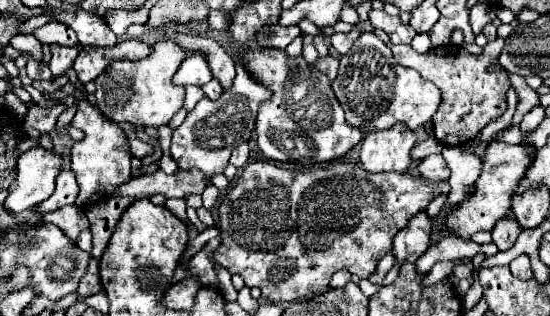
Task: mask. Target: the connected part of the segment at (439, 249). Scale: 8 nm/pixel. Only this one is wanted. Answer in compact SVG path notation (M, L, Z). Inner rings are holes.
M443 236L443 242L433 244L427 248L427 252L415 260L417 272L419 274L427 274L431 270L431 266L439 260L459 260L459 258L473 258L477 254L485 254L485 256L495 256L499 252L499 248L491 242L491 244L477 244L473 240L461 240L455 236Z

